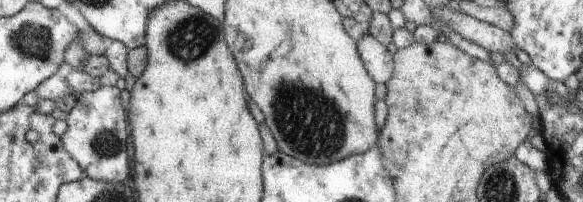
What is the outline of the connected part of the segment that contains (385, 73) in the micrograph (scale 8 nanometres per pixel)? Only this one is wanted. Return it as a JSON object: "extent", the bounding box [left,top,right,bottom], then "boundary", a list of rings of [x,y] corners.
{"extent":[357,33,394,84],"boundary":[[[368,33],[357,42],[357,46],[369,74],[378,81],[378,84],[386,84],[394,72],[393,54],[388,51],[386,44]]]}

